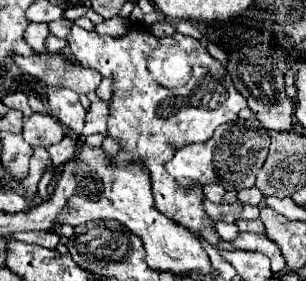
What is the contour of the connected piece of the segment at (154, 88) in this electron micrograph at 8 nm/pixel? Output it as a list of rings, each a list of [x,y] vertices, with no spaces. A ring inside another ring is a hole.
[[[73,24],[67,44],[81,66],[93,68],[103,78],[113,80],[107,132],[109,136],[123,140],[115,162],[129,164],[141,160],[151,172],[155,208],[167,218],[185,224],[191,230],[199,230],[205,240],[217,248],[221,238],[213,228],[213,220],[203,210],[201,186],[195,186],[193,190],[177,186],[165,172],[165,162],[173,158],[177,148],[209,140],[217,126],[235,122],[239,110],[247,106],[247,100],[235,90],[231,78],[225,74],[225,66],[191,36],[175,32],[167,38],[155,38],[149,30],[139,26],[133,26],[119,38],[111,38]]]

